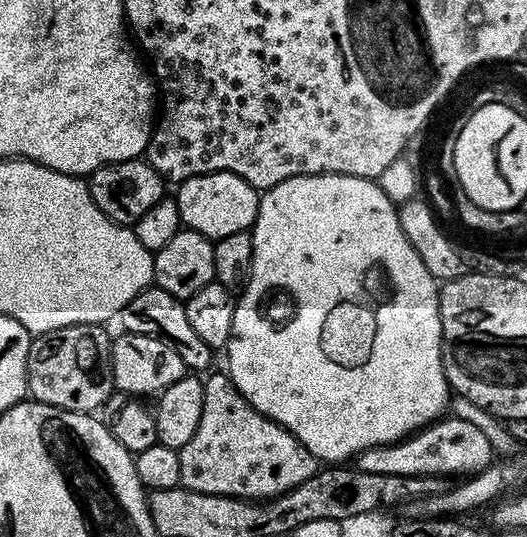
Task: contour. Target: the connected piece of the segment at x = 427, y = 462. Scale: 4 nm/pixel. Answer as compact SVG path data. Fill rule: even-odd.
M439 418L426 425L421 432L407 436L396 444L369 448L357 457L356 466L372 474L404 474L405 476L444 476L469 478L495 463L496 451L488 437L472 423L455 418Z

